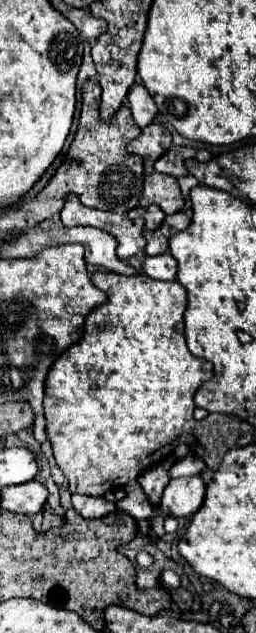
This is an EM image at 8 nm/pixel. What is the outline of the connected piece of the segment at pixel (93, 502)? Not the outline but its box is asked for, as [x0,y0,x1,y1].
[73,494,115,518]

